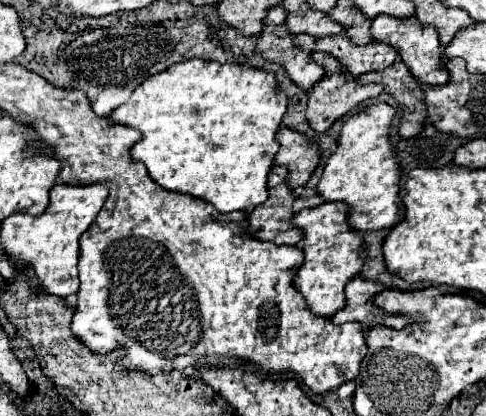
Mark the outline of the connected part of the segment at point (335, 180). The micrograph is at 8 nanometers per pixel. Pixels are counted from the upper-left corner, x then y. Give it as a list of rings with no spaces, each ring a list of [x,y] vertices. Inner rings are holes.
[[[374,104],[360,114],[350,116],[340,132],[338,150],[330,156],[318,184],[324,200],[338,200],[350,206],[350,226],[356,232],[372,232],[392,228],[404,220],[404,204],[400,200],[400,166],[396,148],[390,140],[390,124],[396,110],[386,104]]]

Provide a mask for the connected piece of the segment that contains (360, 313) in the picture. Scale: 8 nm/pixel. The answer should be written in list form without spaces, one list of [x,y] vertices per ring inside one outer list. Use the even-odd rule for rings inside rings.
[[[360,276],[350,280],[346,284],[346,300],[348,300],[346,308],[332,316],[334,324],[344,324],[344,322],[358,320],[360,324],[366,324],[366,326],[380,324],[380,326],[388,326],[388,328],[396,328],[396,330],[402,330],[402,328],[410,326],[410,320],[406,316],[388,314],[374,304],[374,296],[380,290],[384,290],[384,284],[364,280]]]

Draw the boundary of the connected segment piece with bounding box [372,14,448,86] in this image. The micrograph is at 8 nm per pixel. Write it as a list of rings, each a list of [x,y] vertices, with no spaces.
[[[380,14],[372,20],[372,34],[374,40],[384,42],[394,46],[400,54],[400,60],[412,70],[412,74],[424,84],[424,86],[440,86],[448,82],[448,70],[444,68],[446,58],[442,56],[442,44],[438,40],[438,32],[434,26],[430,24],[422,24],[416,16],[412,18],[394,18],[394,16],[386,16]]]

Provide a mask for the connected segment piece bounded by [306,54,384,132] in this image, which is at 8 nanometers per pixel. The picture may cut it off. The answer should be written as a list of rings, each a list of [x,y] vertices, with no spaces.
[[[328,54],[328,58],[324,60],[324,66],[322,66],[324,70],[326,70],[326,76],[318,82],[318,84],[314,84],[314,88],[312,88],[312,94],[310,94],[310,98],[308,98],[308,110],[306,110],[306,118],[308,118],[308,122],[310,122],[310,126],[316,130],[316,132],[326,132],[338,118],[342,118],[348,110],[352,110],[352,108],[356,108],[360,102],[364,102],[364,100],[368,100],[368,98],[374,98],[374,96],[378,96],[384,88],[382,88],[382,84],[358,84],[358,80],[354,78],[354,76],[350,76],[350,72],[346,72],[338,62],[336,62],[336,58],[334,56],[330,56]]]

